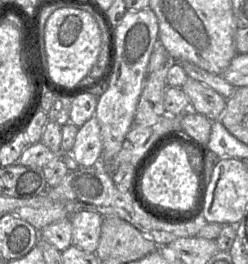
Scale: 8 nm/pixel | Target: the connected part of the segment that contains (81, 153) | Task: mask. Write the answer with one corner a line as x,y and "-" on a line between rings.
94,115
78,129
71,155
79,167
88,168
100,163
101,152
101,130

